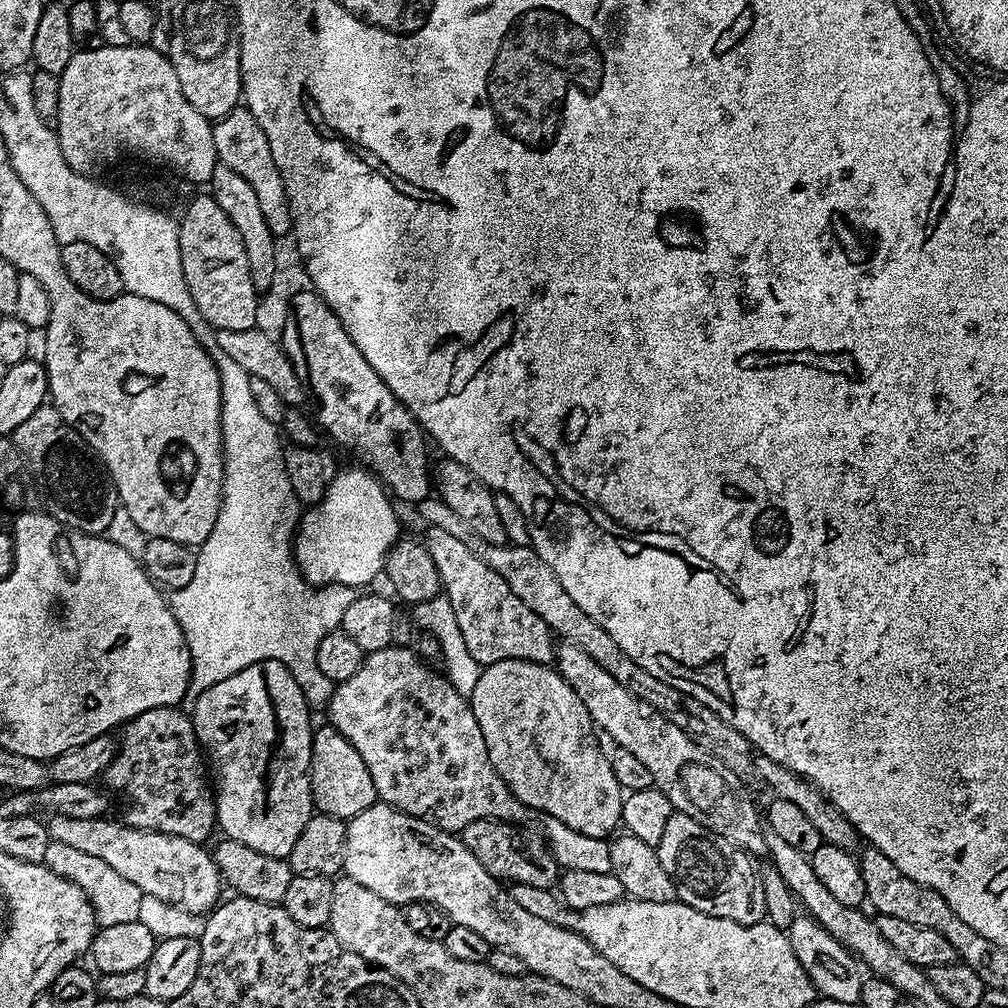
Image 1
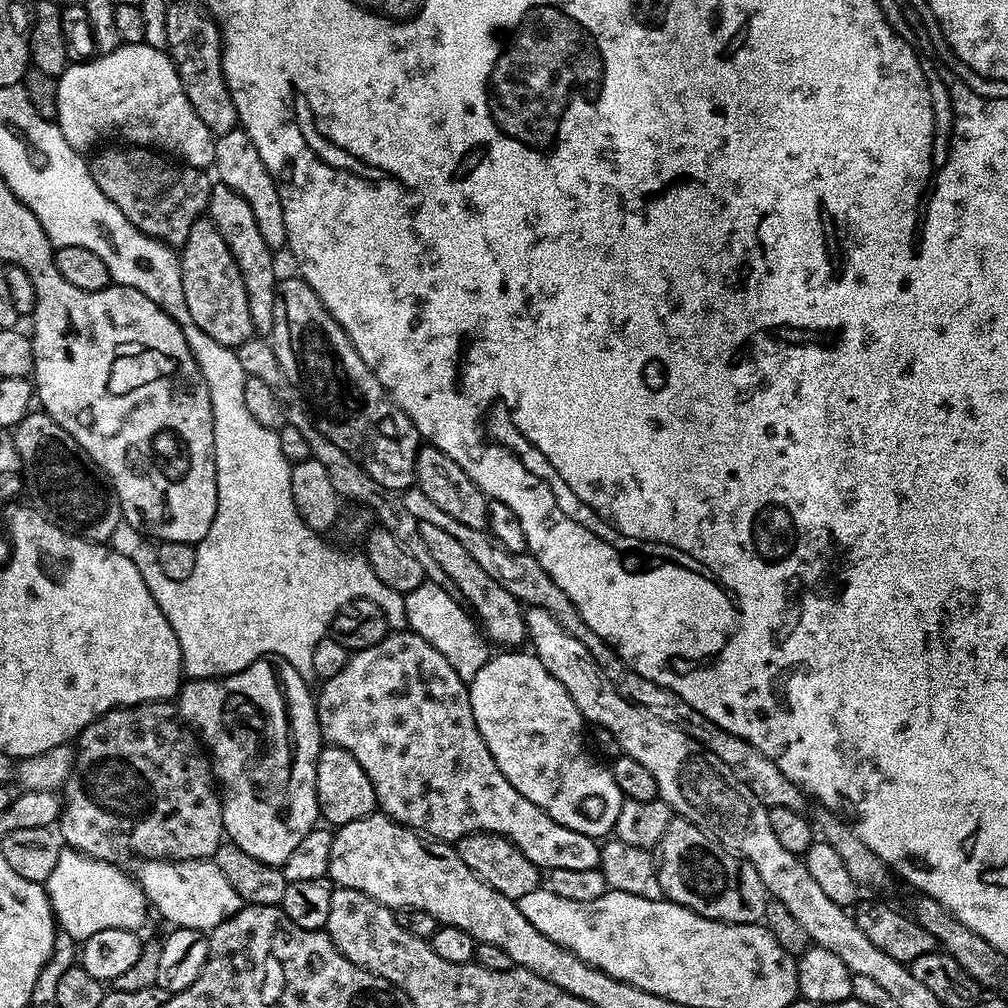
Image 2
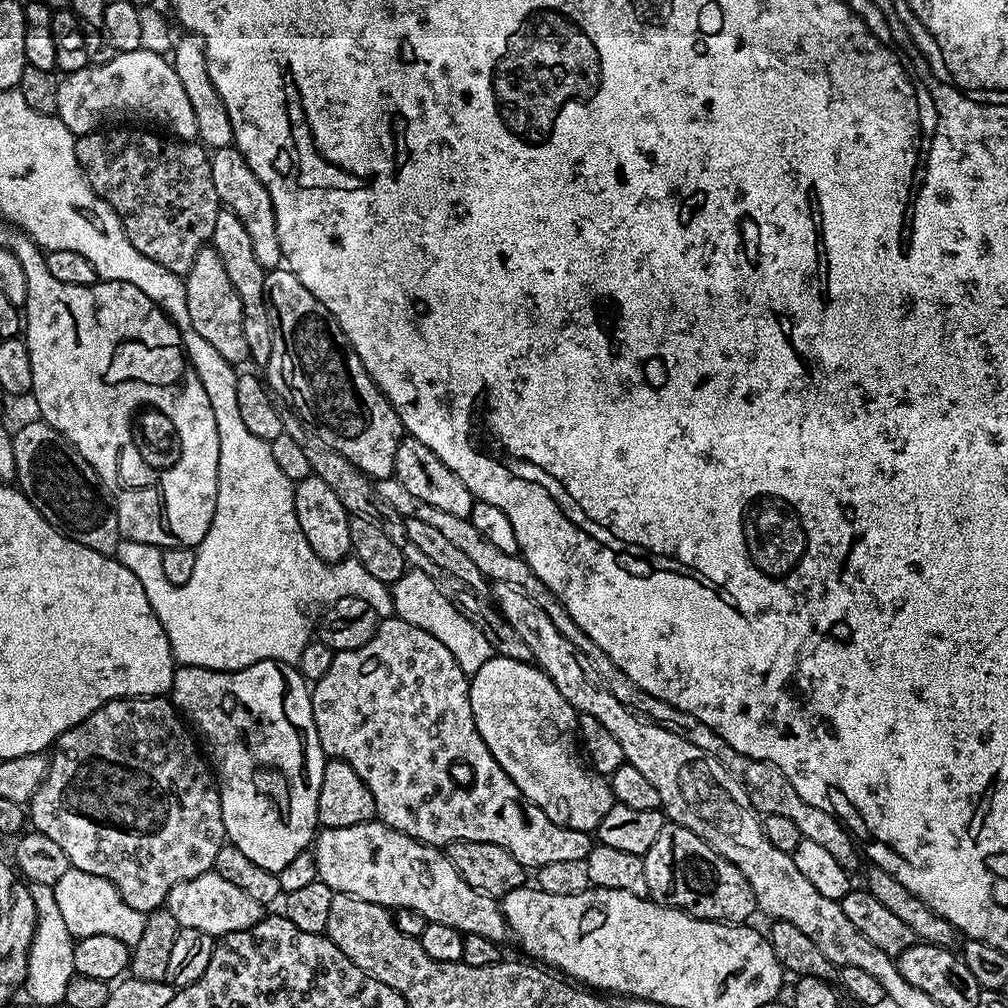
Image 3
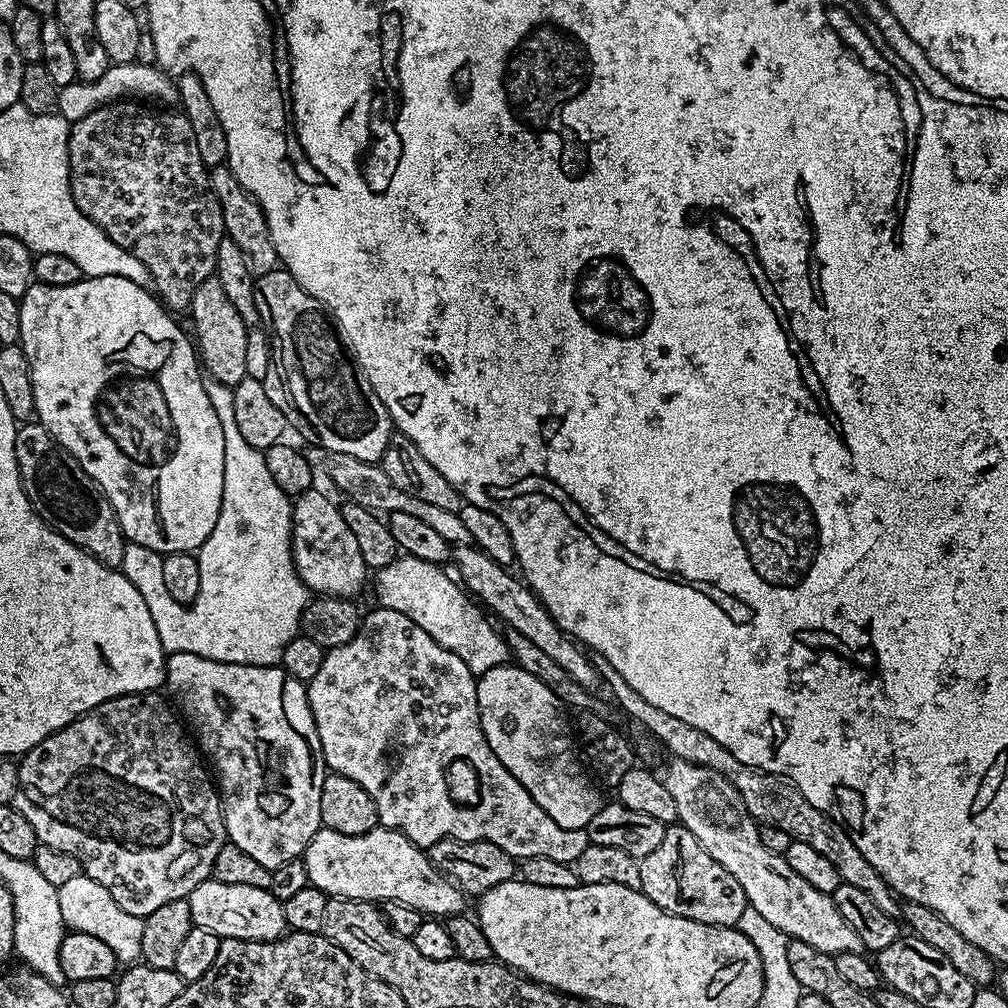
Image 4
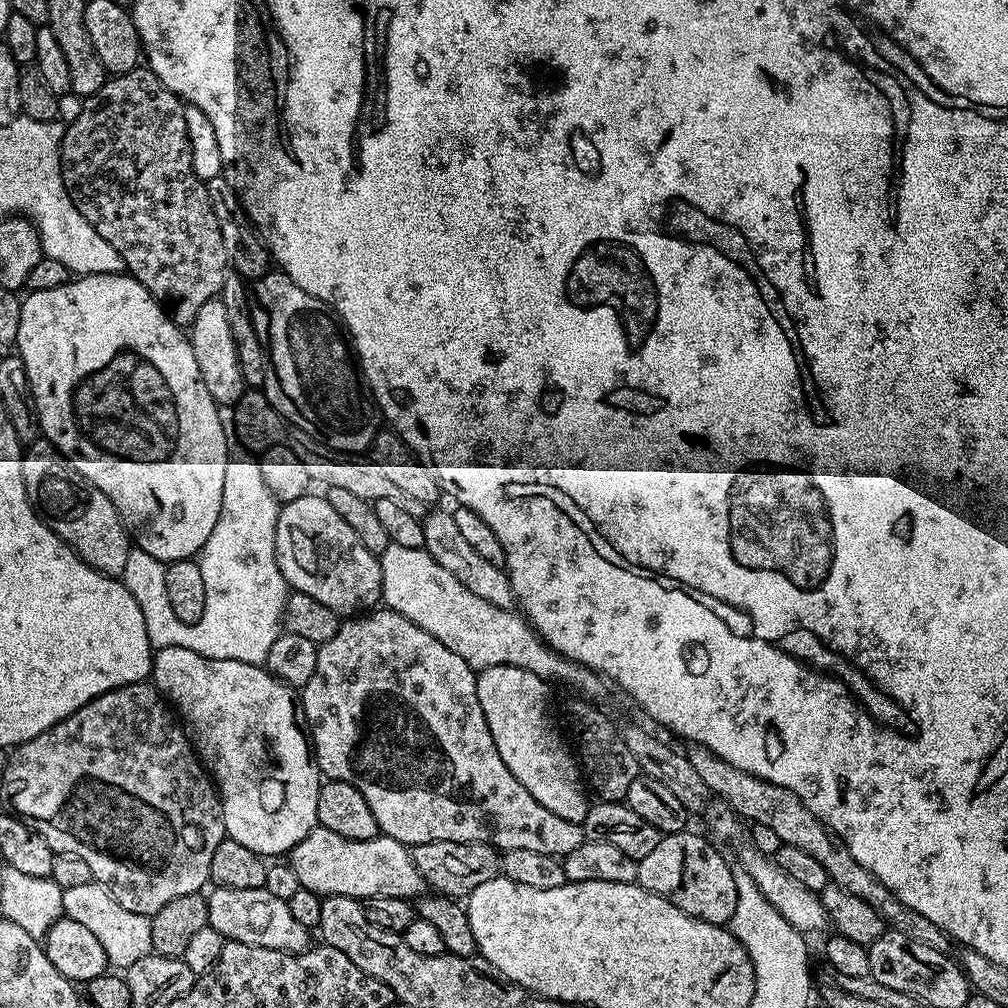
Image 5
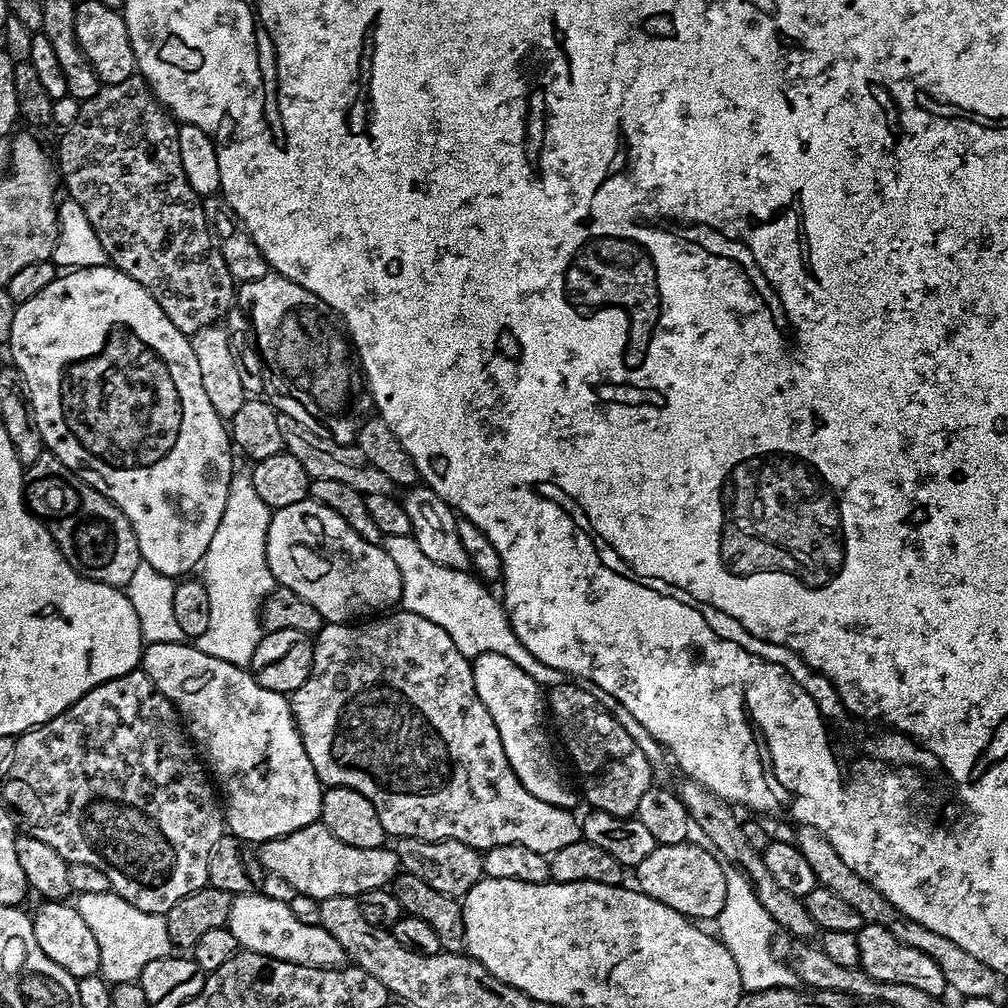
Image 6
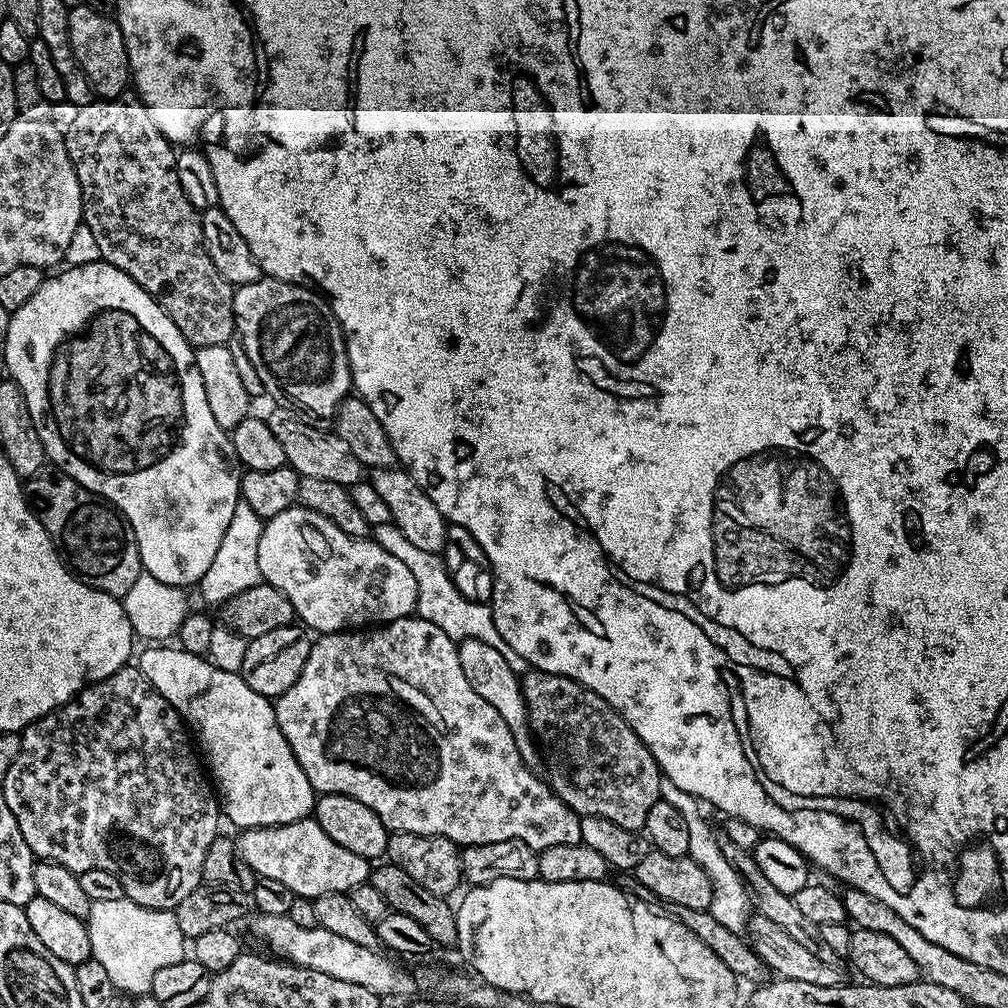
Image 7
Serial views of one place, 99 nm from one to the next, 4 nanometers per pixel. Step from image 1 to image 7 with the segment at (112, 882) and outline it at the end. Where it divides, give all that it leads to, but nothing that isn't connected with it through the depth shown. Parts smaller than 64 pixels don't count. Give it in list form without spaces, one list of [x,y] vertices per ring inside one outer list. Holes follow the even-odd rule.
[[[127,898],[118,902],[92,902],[86,923],[92,959],[102,962],[103,968],[110,973],[110,982],[129,997],[151,993],[158,970],[186,959],[186,937],[178,927],[175,911],[138,906]]]

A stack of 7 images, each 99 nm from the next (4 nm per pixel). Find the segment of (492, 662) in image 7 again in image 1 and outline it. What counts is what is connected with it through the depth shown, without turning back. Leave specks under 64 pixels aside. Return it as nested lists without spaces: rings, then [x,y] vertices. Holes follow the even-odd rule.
[[[503,660],[502,662],[489,664],[480,673],[478,686],[474,686],[470,703],[474,710],[474,718],[482,730],[482,738],[486,738],[486,750],[488,751],[493,770],[504,779],[505,786],[529,810],[536,811],[537,808],[540,814],[544,816],[558,818],[558,822],[566,822],[566,826],[570,826],[570,830],[578,830],[578,834],[590,834],[591,836],[608,838],[617,831],[615,828],[618,828],[621,823],[620,811],[624,805],[624,796],[622,795],[620,783],[618,778],[614,778],[614,770],[610,770],[610,762],[606,762],[606,758],[602,754],[597,729],[592,723],[586,706],[582,706],[582,698],[578,698],[578,694],[574,694],[572,687],[562,679],[555,667],[547,664],[535,664],[529,660]]]

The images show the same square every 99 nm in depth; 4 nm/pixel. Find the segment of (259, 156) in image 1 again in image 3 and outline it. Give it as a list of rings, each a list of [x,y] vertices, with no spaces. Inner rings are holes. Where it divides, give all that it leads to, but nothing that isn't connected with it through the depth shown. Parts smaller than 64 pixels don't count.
[[[234,146],[218,148],[209,155],[210,178],[214,178],[214,190],[218,190],[221,205],[227,211],[238,214],[254,246],[254,255],[258,257],[258,266],[266,270],[281,267],[284,255],[282,246],[278,246],[278,222],[274,222],[274,202],[270,202],[270,194],[250,166],[246,166],[246,158]]]

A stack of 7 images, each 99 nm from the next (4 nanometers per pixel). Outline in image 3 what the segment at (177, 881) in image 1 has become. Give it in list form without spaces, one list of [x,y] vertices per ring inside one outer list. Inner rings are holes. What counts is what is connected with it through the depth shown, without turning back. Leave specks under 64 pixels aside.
[[[215,870],[206,871],[198,878],[178,882],[168,894],[166,907],[170,914],[174,914],[181,928],[202,930],[214,938],[252,928],[262,918],[262,906],[254,902],[250,894],[238,890],[238,886],[226,882],[226,878],[222,878]]]

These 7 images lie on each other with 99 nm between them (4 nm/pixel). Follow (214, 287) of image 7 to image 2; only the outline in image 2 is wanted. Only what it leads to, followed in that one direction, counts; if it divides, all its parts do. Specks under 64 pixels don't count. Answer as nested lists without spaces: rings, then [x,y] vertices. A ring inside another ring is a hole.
[[[104,146],[96,154],[96,157],[91,157],[90,167],[94,182],[98,182],[98,190],[102,190],[102,194],[106,194],[106,198],[110,198],[110,202],[114,202],[114,206],[118,206],[118,210],[122,210],[122,214],[126,214],[126,218],[130,218],[130,222],[134,222],[134,226],[142,230],[142,234],[169,246],[182,246],[186,238],[190,238],[194,222],[201,220],[208,211],[212,193],[214,180],[205,169],[173,162],[159,151],[139,146]]]

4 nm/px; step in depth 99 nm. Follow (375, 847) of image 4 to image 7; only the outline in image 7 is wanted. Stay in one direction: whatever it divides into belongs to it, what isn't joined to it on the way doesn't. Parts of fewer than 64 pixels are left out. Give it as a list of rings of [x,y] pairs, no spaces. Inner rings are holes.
[[[314,818],[278,826],[243,829],[236,840],[236,848],[242,854],[246,866],[250,866],[257,877],[274,878],[284,883],[297,898],[350,893],[354,886],[362,886],[370,880],[370,861],[362,858],[362,854],[354,854],[338,846],[338,842],[329,838],[326,830],[322,830]]]

